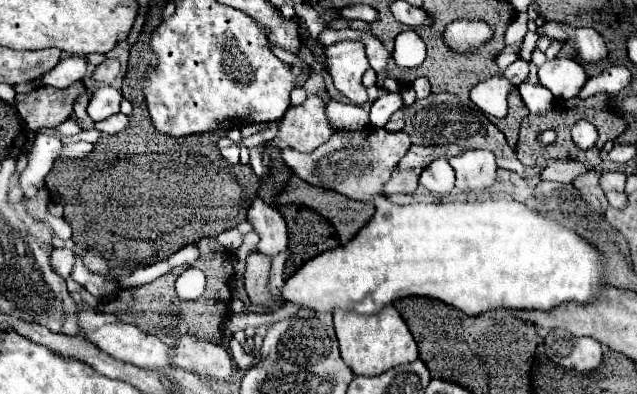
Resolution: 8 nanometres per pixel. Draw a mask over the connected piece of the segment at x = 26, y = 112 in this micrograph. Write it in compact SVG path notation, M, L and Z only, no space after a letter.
M82 81L68 89L52 89L48 85L34 89L26 95L16 95L16 109L24 123L32 129L56 129L60 123L68 121L74 113L76 97L84 95L86 87Z

